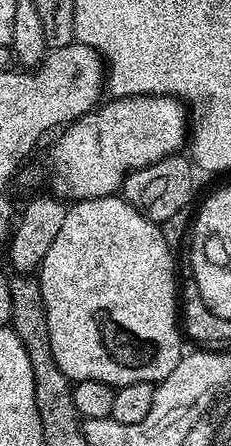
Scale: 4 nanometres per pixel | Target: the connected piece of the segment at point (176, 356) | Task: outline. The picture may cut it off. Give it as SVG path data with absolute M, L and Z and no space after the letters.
M121 195L75 201L69 208L65 210L60 231L57 232L36 273L40 291L43 293L48 334L56 366L60 367L60 371L71 383L96 379L96 383L108 383L117 387L128 383L144 383L145 381L162 382L168 375L172 375L172 367L176 367L178 360L184 356L184 348L182 349L184 333L180 328L180 277L179 274L174 274L174 253L170 250L165 235L162 234L163 226L149 221L144 214L136 211L136 207L129 205Z

